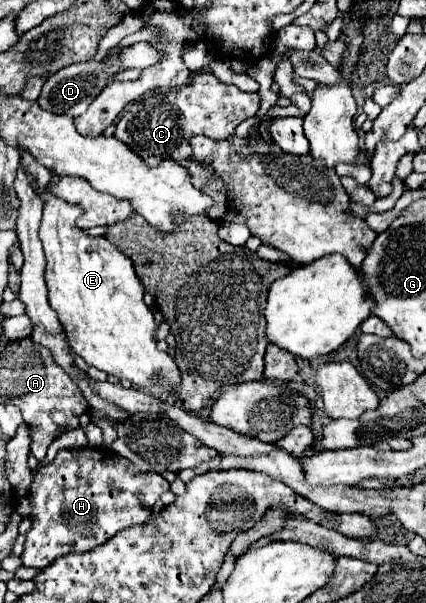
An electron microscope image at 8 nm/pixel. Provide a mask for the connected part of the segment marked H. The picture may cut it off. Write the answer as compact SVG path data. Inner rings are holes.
M110 448L60 450L52 462L40 466L32 476L28 492L32 528L26 532L24 552L20 556L22 566L42 570L58 556L96 548L116 532L146 522L168 486L160 474L138 472L134 464L122 460L122 456L114 456Z

